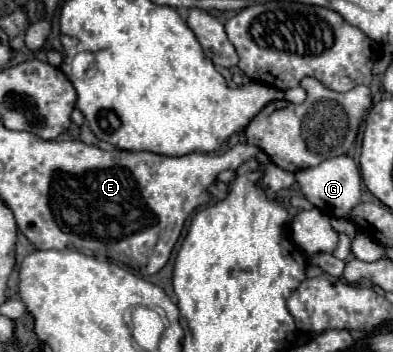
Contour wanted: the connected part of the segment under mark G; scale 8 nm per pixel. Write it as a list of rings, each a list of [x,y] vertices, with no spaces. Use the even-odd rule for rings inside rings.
[[[335,156],[335,158],[329,158],[327,162],[321,162],[315,168],[299,170],[295,174],[295,178],[297,178],[297,184],[301,186],[301,192],[305,194],[305,198],[315,208],[329,210],[325,214],[329,214],[331,218],[347,218],[361,200],[361,174],[359,174],[357,164],[353,162],[353,158],[349,158],[349,156]]]

